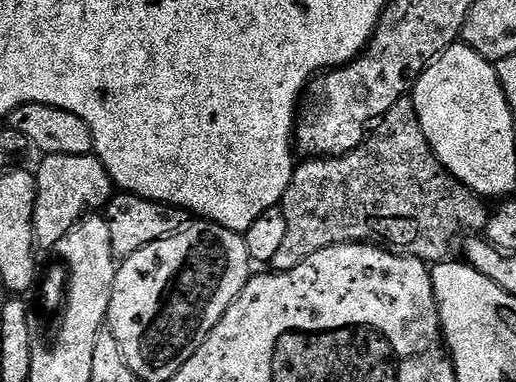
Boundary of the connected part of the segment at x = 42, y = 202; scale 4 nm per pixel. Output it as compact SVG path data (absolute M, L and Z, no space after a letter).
M95 154L46 155L45 161L35 168L37 178L37 197L33 211L33 235L36 243L52 249L65 233L94 210L104 209L115 195L115 185L103 162Z

